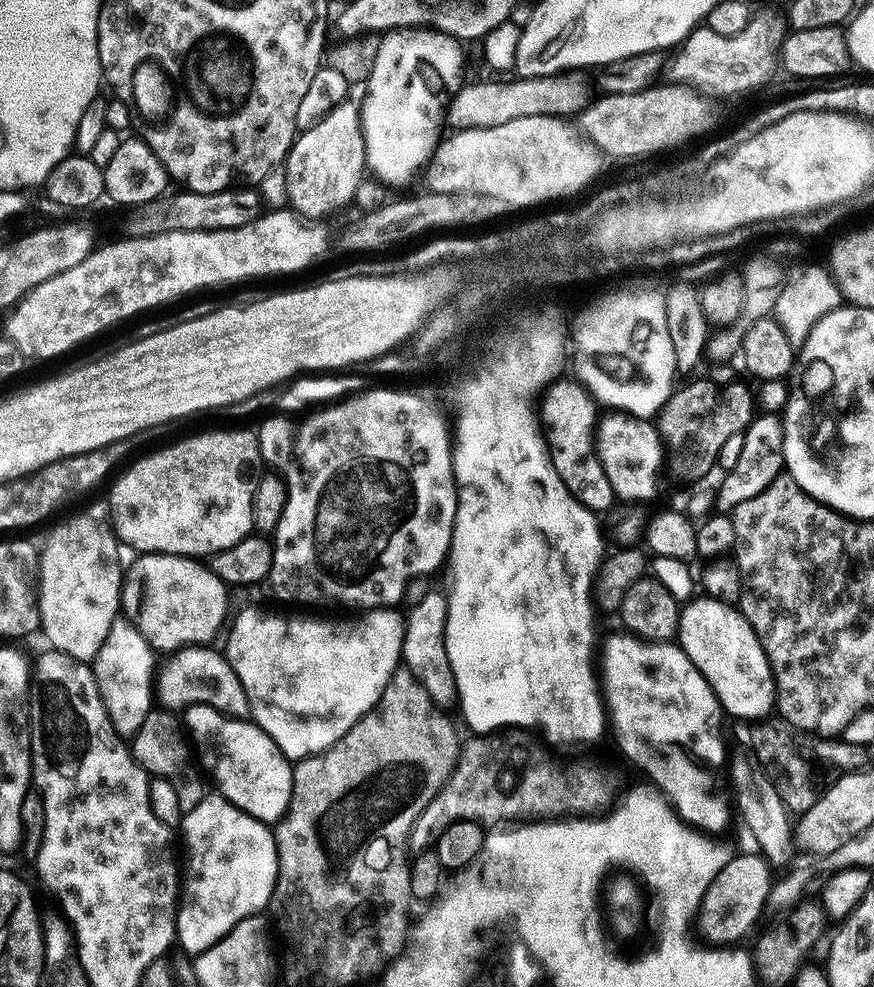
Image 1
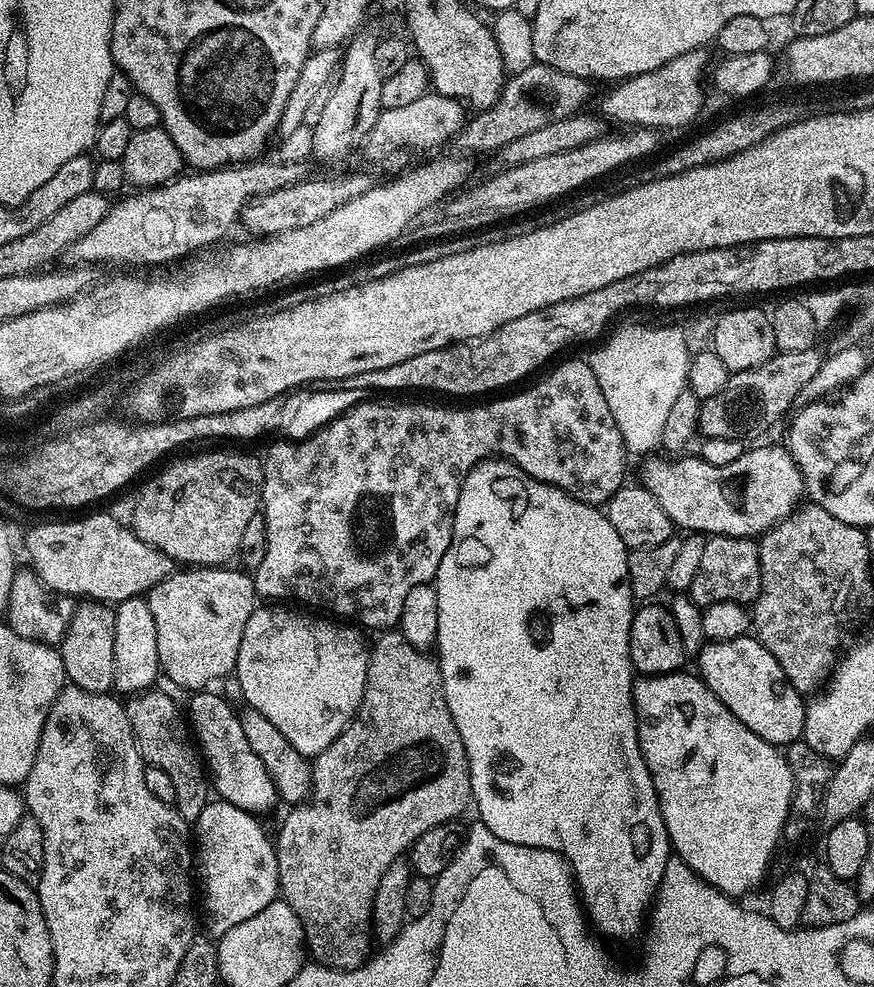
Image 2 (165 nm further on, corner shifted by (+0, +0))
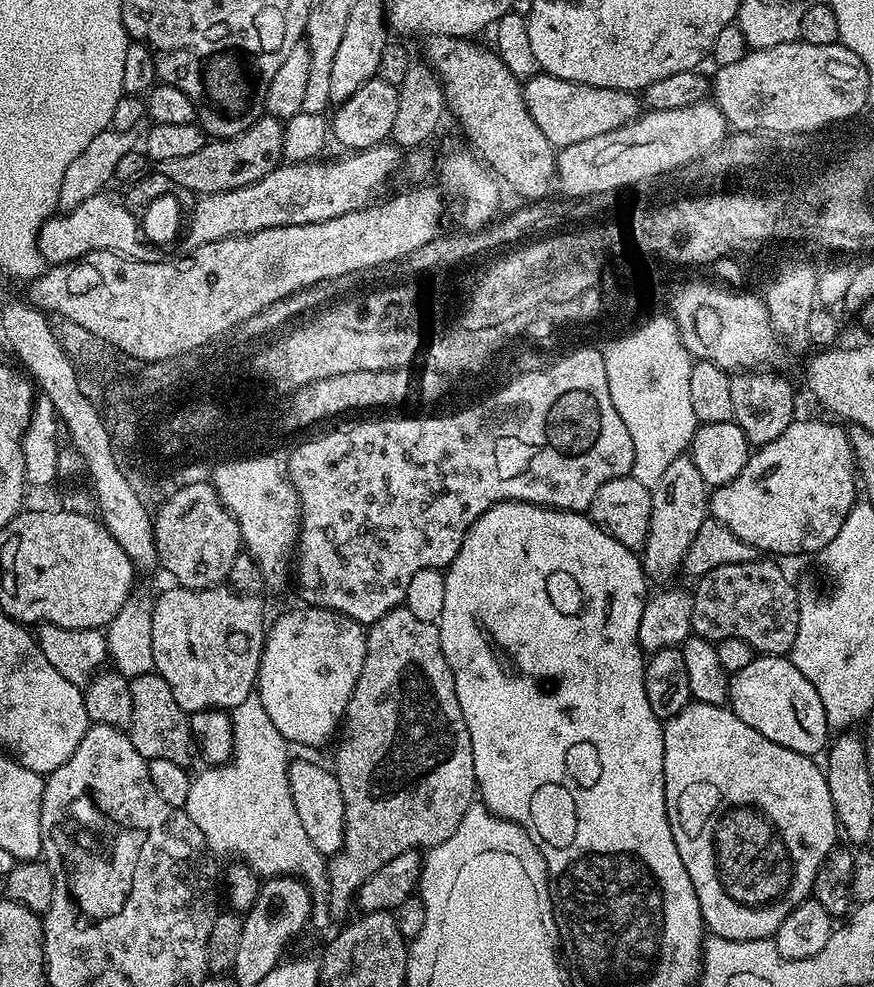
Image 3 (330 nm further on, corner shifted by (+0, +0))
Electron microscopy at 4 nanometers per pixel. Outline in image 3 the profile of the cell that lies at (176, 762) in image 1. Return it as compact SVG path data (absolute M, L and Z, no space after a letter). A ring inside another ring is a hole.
M155 670L131 677L128 681L130 698L134 704L132 722L126 731L134 742L134 750L149 761L154 758L166 758L169 762L178 762L178 766L188 768L194 760L194 737L188 725L189 713L174 702L174 690L166 686L166 678L162 678Z

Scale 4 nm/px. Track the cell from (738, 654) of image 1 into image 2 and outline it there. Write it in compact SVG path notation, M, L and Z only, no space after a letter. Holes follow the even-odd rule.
M755 635L705 643L698 653L698 659L698 675L705 686L751 732L777 746L787 746L803 737L805 697L785 680L782 666L778 666L774 654L770 654L770 650L766 650Z

